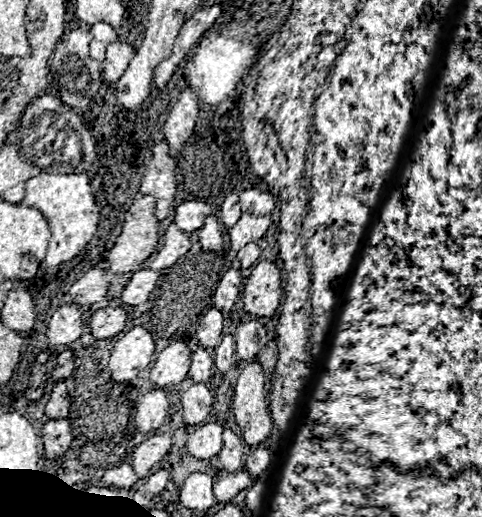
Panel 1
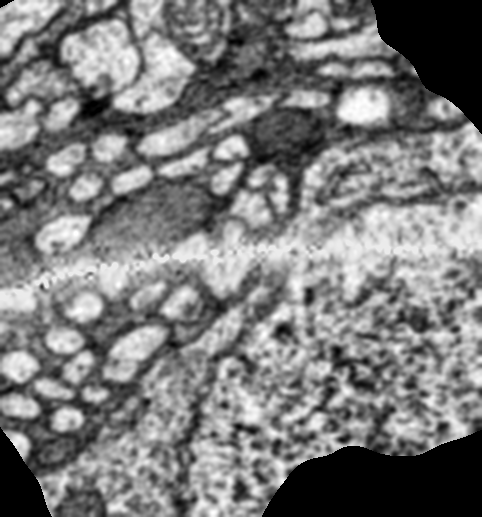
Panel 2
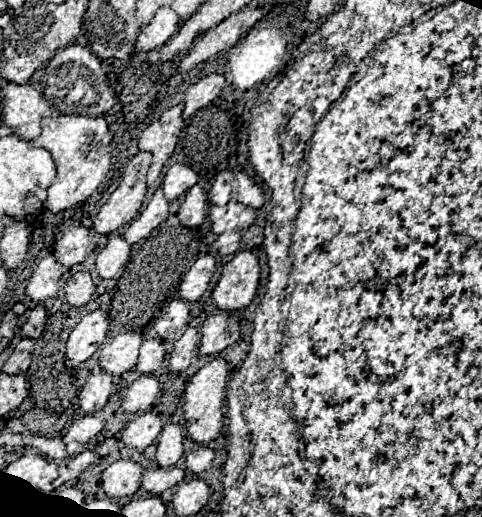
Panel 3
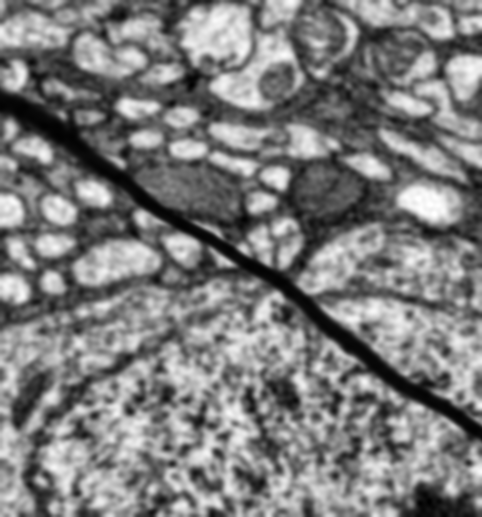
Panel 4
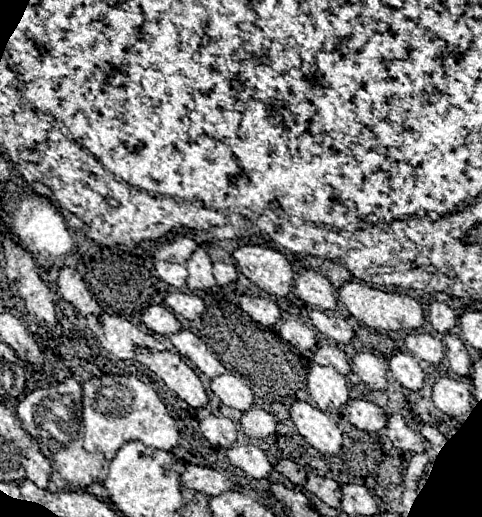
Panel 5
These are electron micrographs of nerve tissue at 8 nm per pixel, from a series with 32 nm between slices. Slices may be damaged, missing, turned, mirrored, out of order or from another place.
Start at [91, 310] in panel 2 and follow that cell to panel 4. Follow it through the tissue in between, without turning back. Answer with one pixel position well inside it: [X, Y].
[92, 191]

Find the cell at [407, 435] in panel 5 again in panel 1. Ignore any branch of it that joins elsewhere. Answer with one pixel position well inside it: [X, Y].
[153, 449]

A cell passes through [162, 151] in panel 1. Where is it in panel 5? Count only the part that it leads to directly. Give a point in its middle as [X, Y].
[118, 336]

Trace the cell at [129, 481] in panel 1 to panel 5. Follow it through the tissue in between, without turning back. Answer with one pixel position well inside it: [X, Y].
[415, 464]

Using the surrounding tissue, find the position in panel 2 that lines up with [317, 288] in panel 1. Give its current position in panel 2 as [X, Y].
[268, 319]

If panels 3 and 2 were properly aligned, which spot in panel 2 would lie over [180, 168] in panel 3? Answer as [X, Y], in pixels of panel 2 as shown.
[239, 139]

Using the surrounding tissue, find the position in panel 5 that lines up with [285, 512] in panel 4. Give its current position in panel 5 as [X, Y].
[326, 13]

